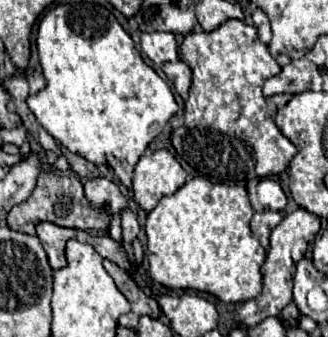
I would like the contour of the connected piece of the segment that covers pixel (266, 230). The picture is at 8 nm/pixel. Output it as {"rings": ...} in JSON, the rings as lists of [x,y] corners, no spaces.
{"rings":[[[256,212],[250,226],[252,226],[252,232],[254,236],[260,240],[260,244],[264,246],[264,250],[268,250],[268,238],[270,238],[270,232],[278,226],[278,222],[282,220],[282,212]]]}

